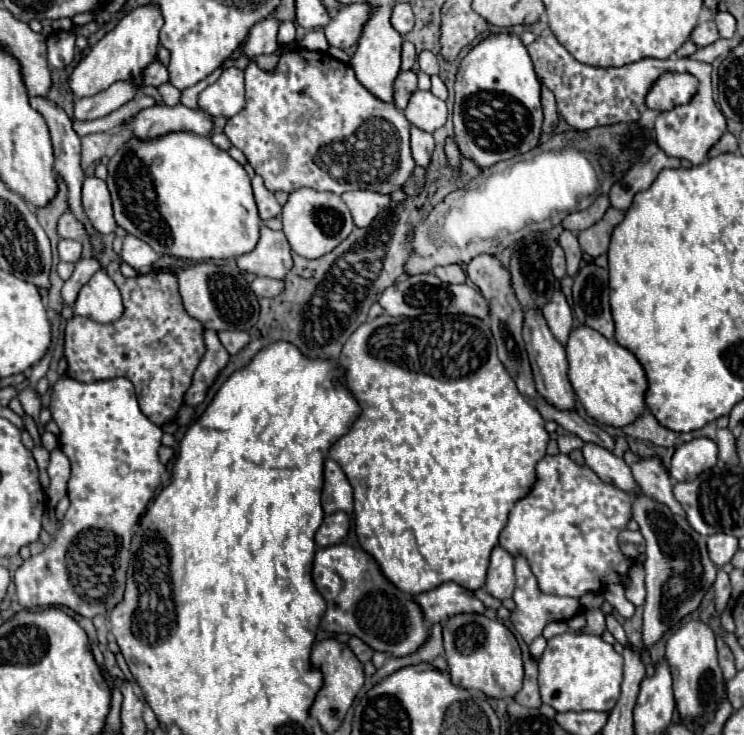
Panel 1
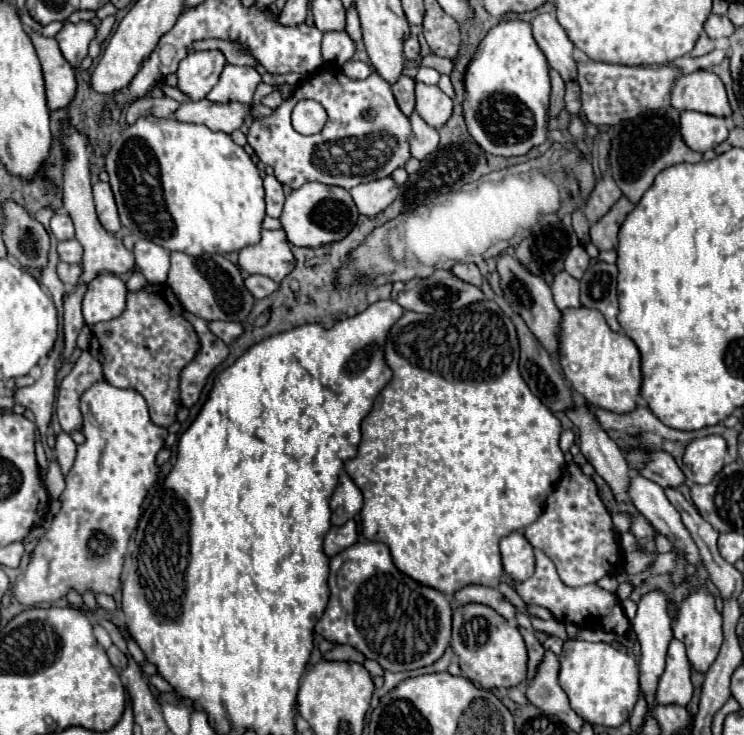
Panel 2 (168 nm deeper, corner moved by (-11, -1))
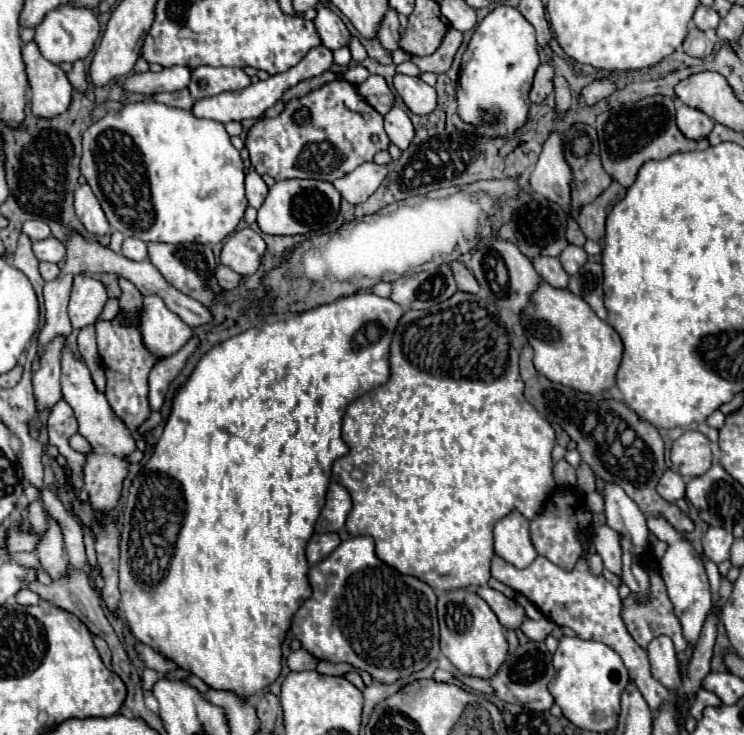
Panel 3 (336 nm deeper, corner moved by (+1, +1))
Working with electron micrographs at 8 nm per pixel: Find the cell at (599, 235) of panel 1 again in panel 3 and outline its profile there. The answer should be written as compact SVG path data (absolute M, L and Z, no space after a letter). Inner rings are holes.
M612 181L612 185L596 201L592 201L580 209L576 221L588 239L592 239L592 241L604 239L604 221L606 221L608 209L614 203L618 203L624 195L626 195L626 189L618 181Z

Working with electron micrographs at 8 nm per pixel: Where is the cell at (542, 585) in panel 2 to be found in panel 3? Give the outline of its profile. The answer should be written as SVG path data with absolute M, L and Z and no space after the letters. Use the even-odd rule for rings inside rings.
M494 557L492 577L512 587L516 593L522 593L524 597L528 597L544 613L544 617L554 621L556 625L574 629L580 639L592 639L592 641L600 641L612 647L622 657L624 665L630 671L630 679L638 685L652 713L658 713L662 705L670 703L672 693L664 685L660 685L656 679L652 679L646 651L630 637L630 633L624 627L624 621L620 617L622 603L618 597L618 589L610 581L606 581L602 575L600 577L592 575L588 571L586 559L580 559L576 563L576 569L566 571L566 569L552 565L546 557L536 557L534 563L526 569L516 569L514 565L508 565L504 559Z

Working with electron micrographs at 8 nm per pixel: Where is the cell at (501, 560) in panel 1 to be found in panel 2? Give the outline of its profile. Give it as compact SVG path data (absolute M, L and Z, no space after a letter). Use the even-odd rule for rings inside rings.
M514 531L500 541L500 553L502 553L502 563L504 571L516 579L524 581L532 575L536 559L534 559L534 549L524 537L522 531Z

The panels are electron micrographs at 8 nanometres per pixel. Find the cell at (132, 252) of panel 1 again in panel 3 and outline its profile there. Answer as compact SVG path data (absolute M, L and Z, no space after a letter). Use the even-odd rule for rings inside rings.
M126 237L124 243L122 243L122 255L132 259L132 261L146 261L148 259L148 247L140 239Z

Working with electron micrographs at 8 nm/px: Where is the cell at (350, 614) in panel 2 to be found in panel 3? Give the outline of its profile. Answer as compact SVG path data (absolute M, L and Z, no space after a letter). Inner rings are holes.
M350 537L346 541L342 541L324 561L316 563L314 567L310 567L310 573L308 573L308 579L310 579L310 585L312 585L312 597L308 601L304 601L304 605L296 611L294 619L292 619L292 633L300 639L302 647L306 647L306 651L310 651L316 659L320 661L332 661L332 663L350 663L358 669L364 669L372 675L374 681L382 681L382 683L392 683L400 677L408 677L420 669L424 669L430 661L434 661L438 655L440 655L440 647L438 647L438 619L436 619L436 595L434 595L434 589L416 579L416 577L410 577L410 575L402 575L398 573L396 569L392 569L390 565L382 563L376 553L374 553L374 541L372 537Z

